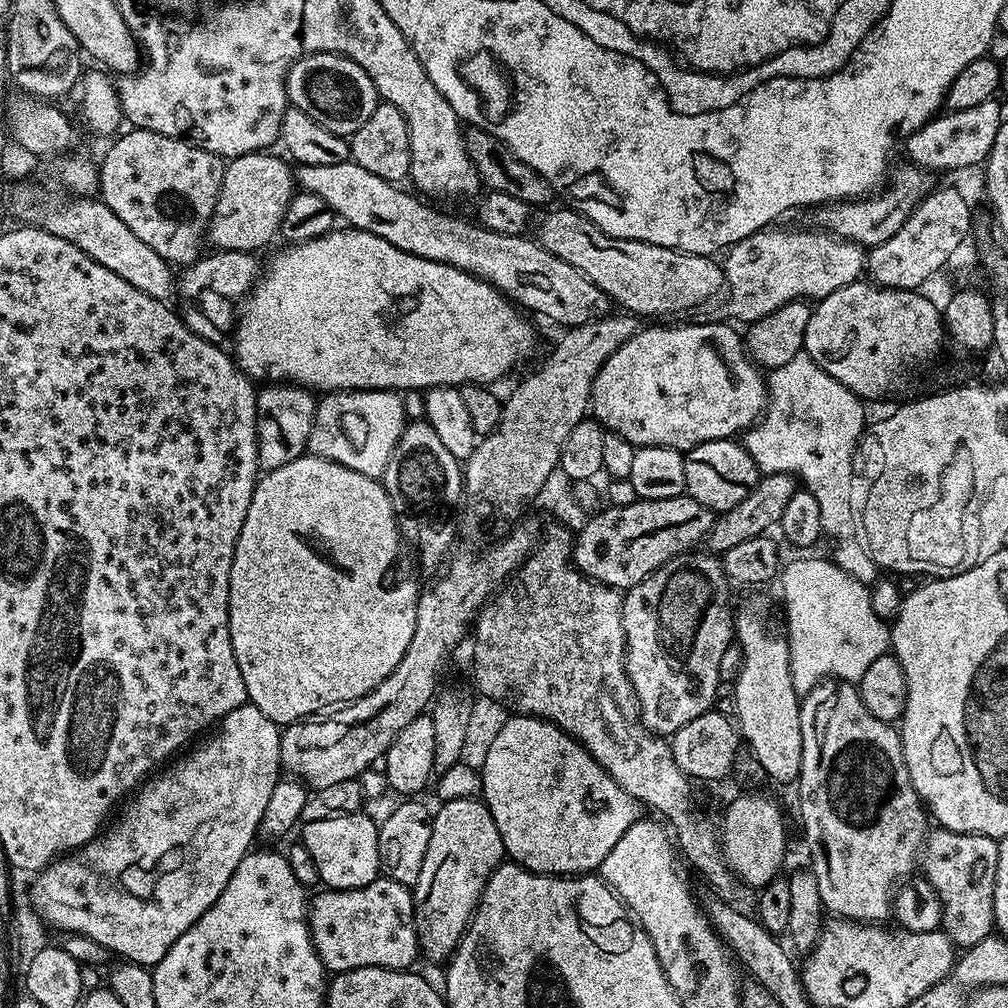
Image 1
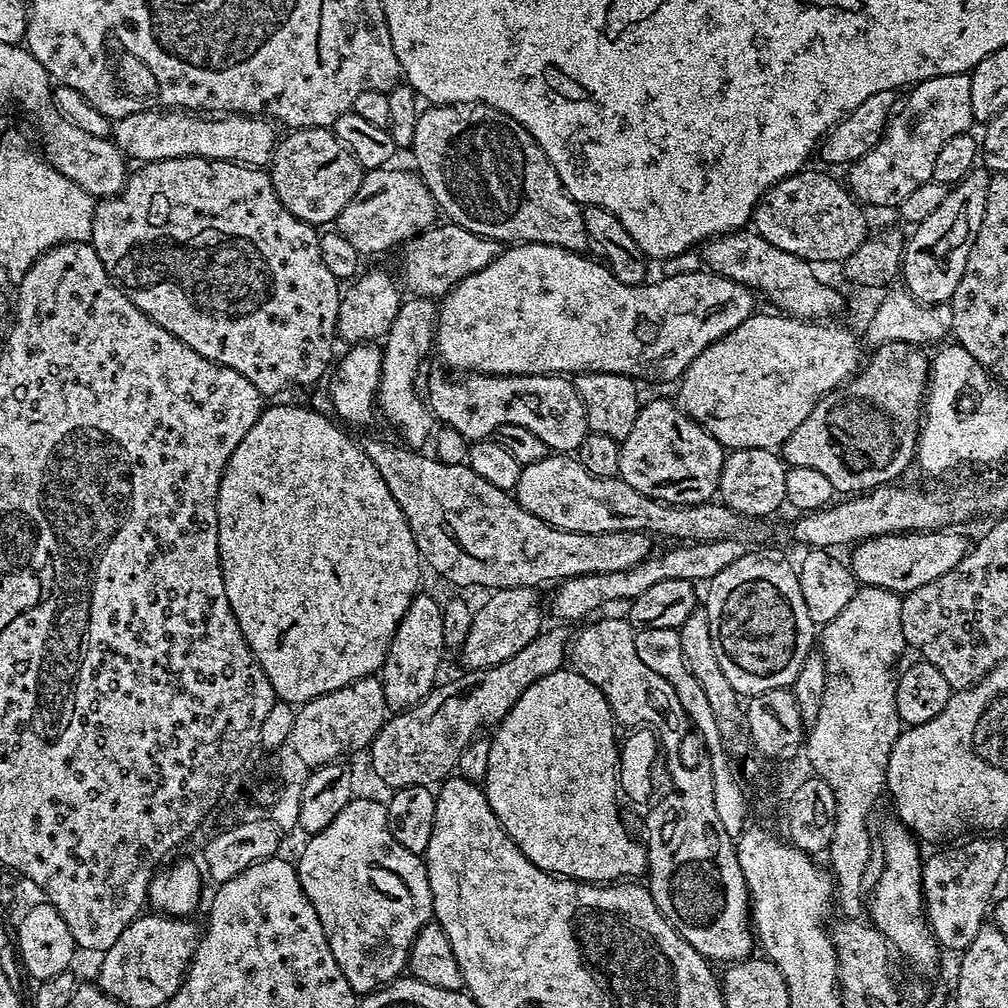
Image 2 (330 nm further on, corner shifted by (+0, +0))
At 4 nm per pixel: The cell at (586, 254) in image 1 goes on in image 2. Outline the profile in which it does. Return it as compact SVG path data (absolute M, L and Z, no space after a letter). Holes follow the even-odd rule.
M438 104L425 107L418 118L418 126L414 126L414 142L410 149L410 155L416 159L415 171L430 190L430 194L436 199L437 209L443 215L445 212L448 215L445 217L451 223L462 226L479 236L498 240L504 246L514 244L549 244L550 246L558 246L559 248L565 248L571 252L578 253L583 253L585 251L584 247L589 247L590 241L586 234L581 205L573 200L571 194L564 191L554 166L548 161L546 154L538 146L538 142L534 142L532 135L521 124L514 122L514 118L510 118L505 112L499 112L497 108L492 108L489 104Z

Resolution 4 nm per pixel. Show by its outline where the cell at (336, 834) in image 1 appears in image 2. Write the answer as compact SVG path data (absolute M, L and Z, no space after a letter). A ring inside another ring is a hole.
M353 798L344 807L342 814L338 814L338 818L334 818L334 822L326 826L326 830L308 836L305 841L304 849L300 852L300 860L295 861L296 873L302 882L302 890L306 890L306 898L310 898L310 906L314 906L314 914L318 914L318 922L322 922L322 934L326 934L330 954L334 954L334 962L338 962L342 974L346 974L346 982L350 982L350 986L357 994L367 994L383 988L391 980L401 979L408 967L408 952L412 949L414 938L433 919L430 878L428 868L424 865L423 855L406 850L406 846L398 846L398 842L394 842L394 834L390 834L388 825L388 810L381 801L379 804L376 800L360 800L360 798Z

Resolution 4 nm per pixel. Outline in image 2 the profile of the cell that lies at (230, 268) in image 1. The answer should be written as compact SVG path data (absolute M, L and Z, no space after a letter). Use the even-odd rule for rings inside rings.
M440 222L420 235L413 236L403 245L402 251L399 275L403 287L413 296L443 298L462 278L478 274L482 266L490 266L490 262L497 260L502 245L498 240L479 236L457 224Z

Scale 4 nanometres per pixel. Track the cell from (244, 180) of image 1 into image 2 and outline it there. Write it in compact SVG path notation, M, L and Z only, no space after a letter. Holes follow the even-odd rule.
M297 128L287 135L277 143L270 161L274 190L294 218L313 226L331 225L346 202L358 194L360 163L338 142L331 128Z

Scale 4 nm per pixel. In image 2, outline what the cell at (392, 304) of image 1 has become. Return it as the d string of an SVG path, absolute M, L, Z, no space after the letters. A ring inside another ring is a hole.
M514 244L505 247L500 256L490 266L482 266L478 274L470 274L462 278L448 295L443 297L438 304L436 317L435 351L440 351L440 356L452 368L457 368L457 373L471 374L484 372L487 376L564 376L565 374L579 374L581 372L605 372L606 374L622 374L631 376L637 382L643 380L672 380L679 381L685 370L714 342L718 342L730 330L742 326L746 318L750 318L757 311L756 300L752 289L742 286L725 276L717 276L711 270L701 270L690 274L678 274L677 276L664 276L657 284L645 282L643 284L627 284L618 282L614 278L611 268L599 259L587 260L587 255L571 252L558 246L549 244Z

